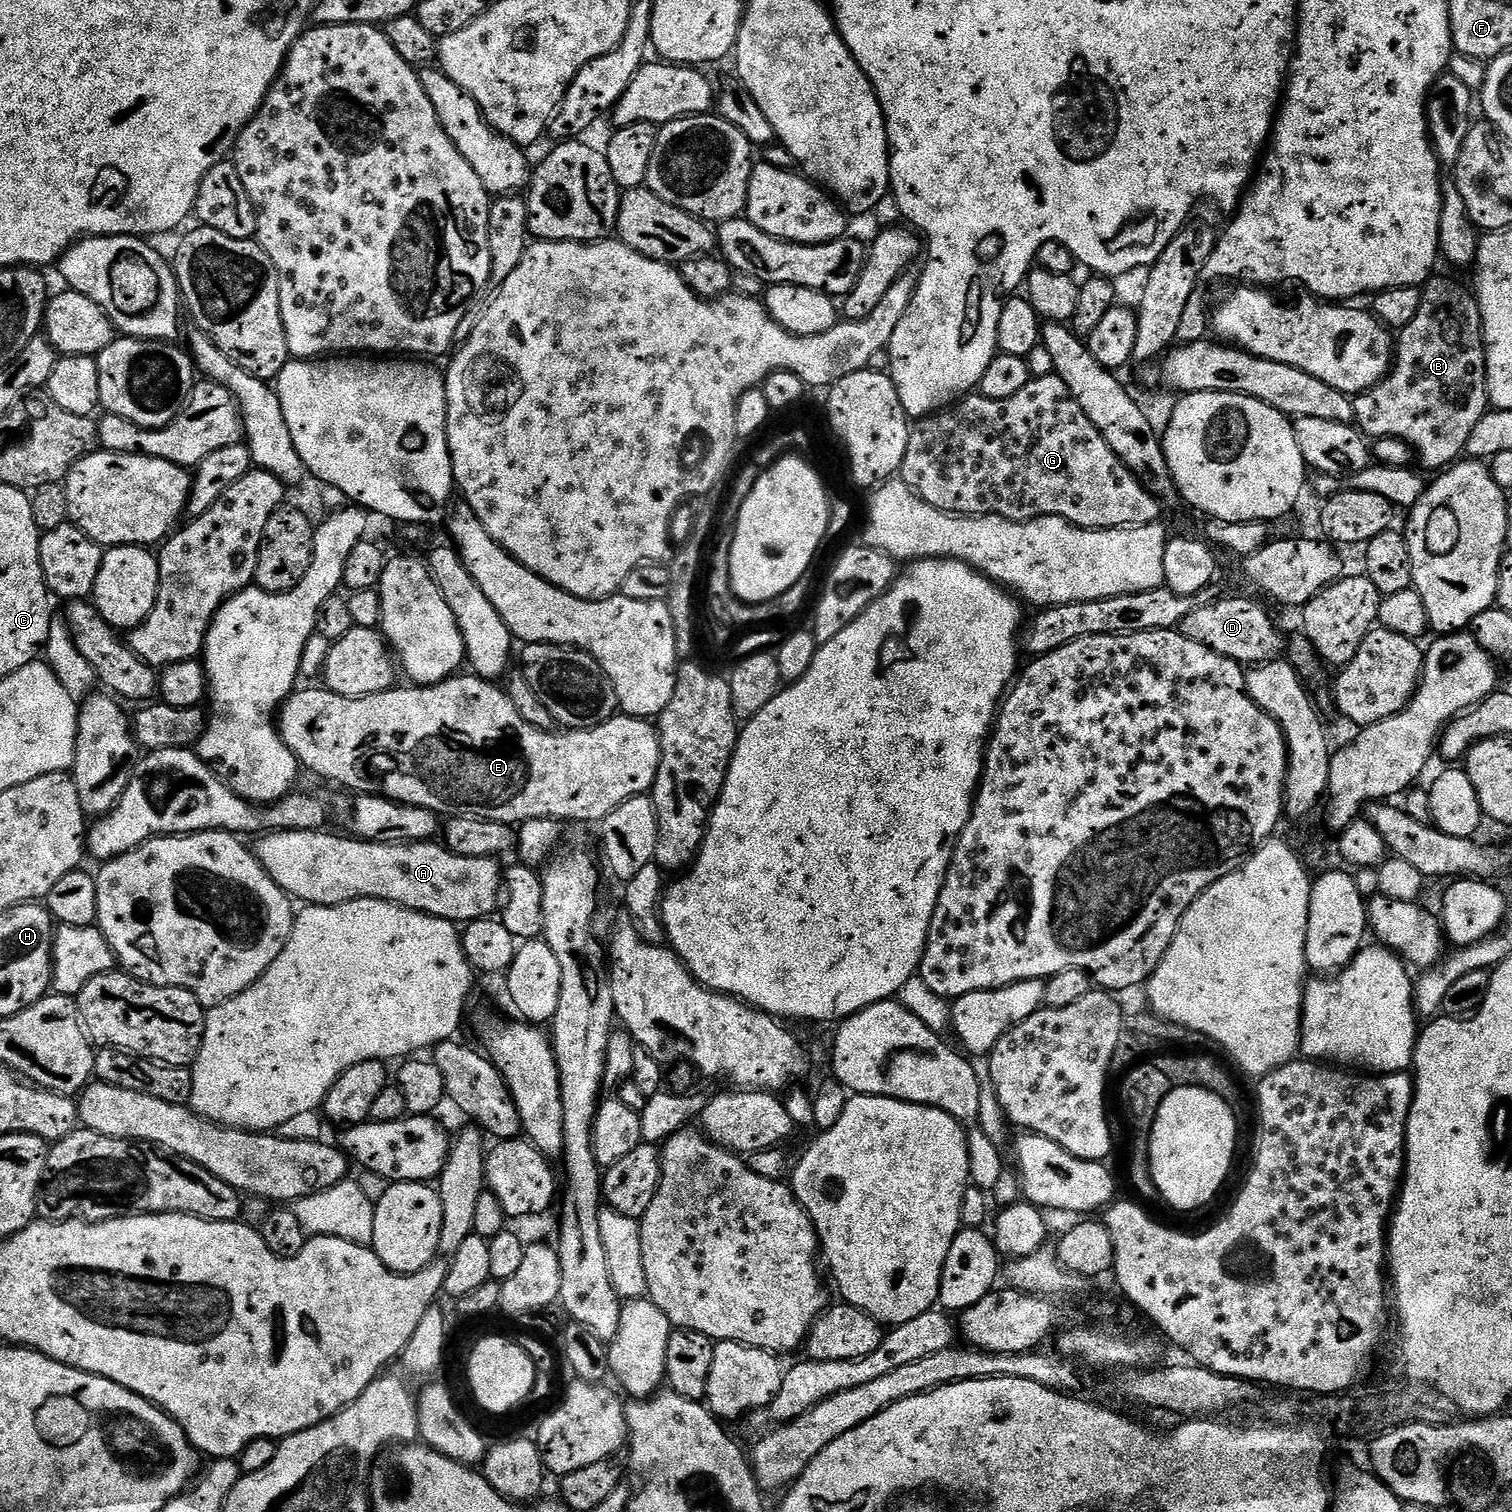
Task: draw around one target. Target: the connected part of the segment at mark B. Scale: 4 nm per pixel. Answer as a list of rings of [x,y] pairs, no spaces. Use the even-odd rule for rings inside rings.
[[[1436,274],[1431,277],[1423,285],[1422,299],[1418,306],[1418,314],[1414,314],[1410,326],[1399,329],[1398,339],[1394,344],[1394,363],[1391,372],[1385,376],[1384,381],[1375,384],[1369,392],[1359,393],[1353,399],[1354,421],[1355,427],[1364,433],[1365,437],[1371,438],[1373,441],[1382,438],[1398,438],[1402,442],[1406,442],[1411,446],[1415,459],[1420,460],[1420,464],[1424,468],[1429,468],[1432,474],[1439,473],[1441,470],[1447,469],[1449,466],[1457,463],[1465,455],[1467,442],[1474,432],[1475,426],[1481,422],[1484,415],[1490,411],[1490,401],[1488,398],[1488,348],[1484,345],[1484,327],[1482,326],[1482,310],[1476,301],[1476,293],[1471,287],[1463,288],[1456,280],[1451,280],[1448,276],[1440,276]]]

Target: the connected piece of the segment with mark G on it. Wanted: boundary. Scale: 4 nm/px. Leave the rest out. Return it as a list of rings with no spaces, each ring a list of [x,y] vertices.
[[[1055,374],[1033,378],[1029,384],[1022,386],[1022,390],[1018,390],[1018,394],[1014,394],[1014,398],[995,400],[979,394],[969,394],[945,409],[923,417],[913,427],[910,434],[910,442],[906,446],[906,458],[902,458],[898,476],[905,484],[910,485],[923,500],[930,502],[930,506],[938,506],[938,510],[952,512],[955,516],[1001,516],[1007,520],[1022,521],[1037,520],[1043,516],[1061,516],[1066,522],[1086,529],[1137,528],[1157,523],[1161,519],[1160,512],[1162,513],[1162,506],[1154,498],[1154,494],[1150,494],[1150,490],[1146,490],[1146,486],[1138,482],[1138,478],[1122,462],[1122,458],[1118,458],[1118,454],[1114,454],[1114,450],[1106,446],[1106,438],[1098,434],[1098,426],[1094,426],[1094,422],[1086,418],[1082,406],[1078,406],[1070,390],[1066,390],[1066,382],[1062,382],[1062,378],[1058,378]]]

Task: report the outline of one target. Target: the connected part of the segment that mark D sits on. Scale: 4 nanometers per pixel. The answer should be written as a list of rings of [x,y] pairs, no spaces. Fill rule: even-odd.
[[[1240,596],[1234,597],[1233,600],[1217,598],[1212,604],[1196,608],[1194,614],[1186,614],[1186,618],[1182,618],[1178,630],[1183,636],[1190,638],[1190,642],[1202,642],[1202,646],[1236,661],[1241,666],[1266,664],[1270,660],[1277,659],[1286,648],[1286,640],[1280,637],[1280,632],[1276,629],[1271,614],[1262,605],[1255,604],[1252,600],[1243,600]]]

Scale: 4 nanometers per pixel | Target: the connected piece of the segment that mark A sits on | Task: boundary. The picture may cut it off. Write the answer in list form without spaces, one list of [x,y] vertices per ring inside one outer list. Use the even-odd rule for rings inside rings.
[[[317,830],[315,832],[269,832],[261,835],[257,844],[254,844],[256,860],[264,867],[266,874],[270,874],[270,878],[274,878],[274,882],[289,896],[297,901],[303,902],[305,905],[321,904],[322,906],[334,906],[335,904],[345,904],[351,900],[388,900],[392,904],[400,904],[403,908],[407,908],[409,912],[425,912],[427,916],[437,916],[443,920],[453,922],[471,922],[473,920],[487,920],[493,915],[492,912],[502,900],[502,868],[499,868],[497,861],[493,857],[486,858],[466,858],[459,856],[453,852],[449,852],[443,843],[437,842],[405,842],[403,844],[377,844],[374,840],[362,840],[353,838],[351,835],[335,836],[329,830]]]

